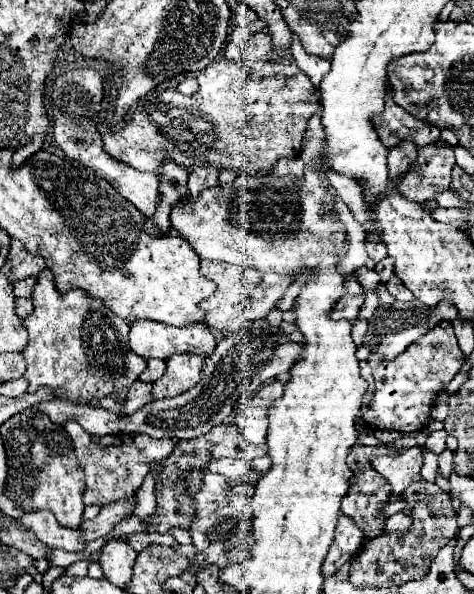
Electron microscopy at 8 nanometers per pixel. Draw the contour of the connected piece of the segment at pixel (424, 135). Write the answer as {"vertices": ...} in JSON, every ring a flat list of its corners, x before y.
{"vertices":[[386,88,386,106,374,118,374,124,378,122,380,122,380,132,384,132,380,134,380,138,388,148,400,144,402,140,414,140,418,146,426,146,428,142,436,142,440,138,438,126,414,118,394,102,392,88]]}

